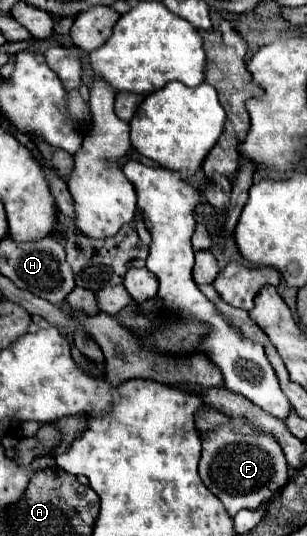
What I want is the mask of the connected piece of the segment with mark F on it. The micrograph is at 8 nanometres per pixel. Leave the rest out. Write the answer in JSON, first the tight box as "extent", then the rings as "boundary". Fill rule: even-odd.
{"extent":[202,417,288,517],"boundary":[[[230,417],[228,423],[202,431],[202,483],[222,501],[226,513],[234,517],[240,509],[264,507],[288,481],[288,463],[278,439],[250,425],[242,417]]]}

